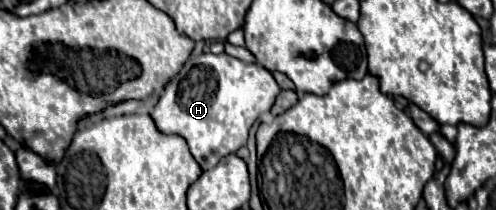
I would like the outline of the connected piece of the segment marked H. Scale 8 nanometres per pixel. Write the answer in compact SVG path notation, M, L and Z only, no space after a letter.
M200 54L190 56L190 60L182 66L182 70L166 84L164 94L158 98L158 104L152 108L150 116L156 124L156 128L162 134L178 134L188 142L188 148L202 170L214 168L220 158L226 154L234 154L240 146L248 140L248 130L258 120L260 114L268 112L280 92L280 86L276 84L274 76L258 64L246 64L238 58L232 58L228 54Z

